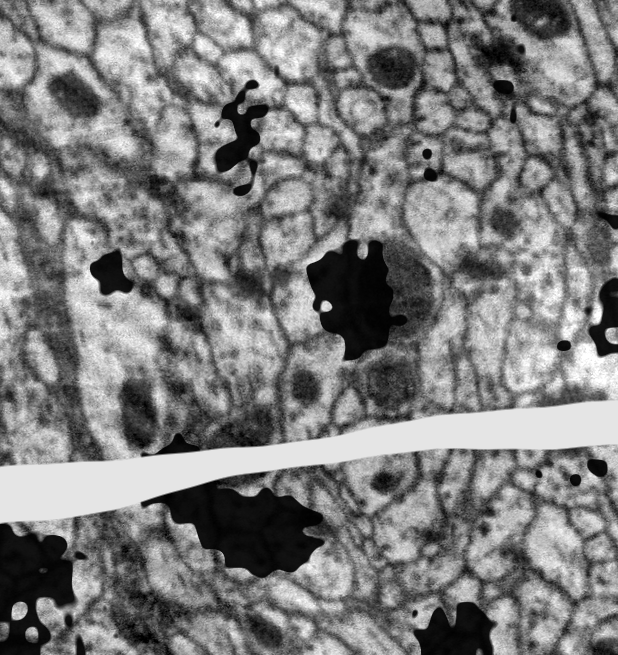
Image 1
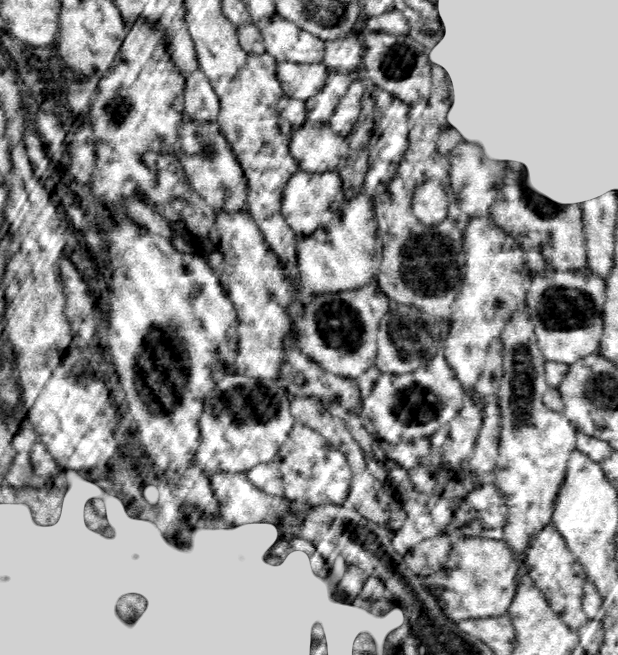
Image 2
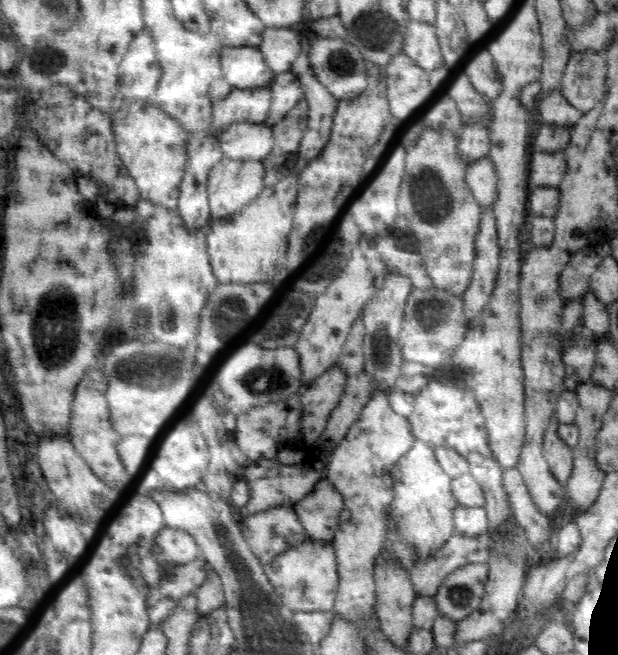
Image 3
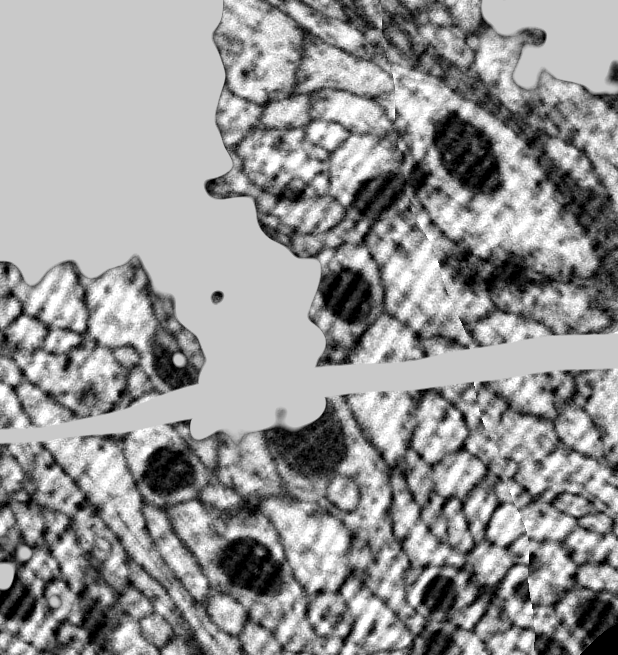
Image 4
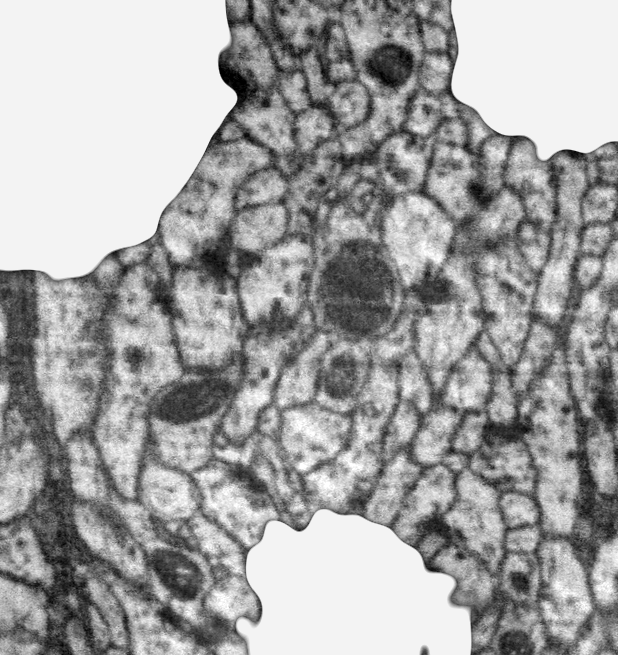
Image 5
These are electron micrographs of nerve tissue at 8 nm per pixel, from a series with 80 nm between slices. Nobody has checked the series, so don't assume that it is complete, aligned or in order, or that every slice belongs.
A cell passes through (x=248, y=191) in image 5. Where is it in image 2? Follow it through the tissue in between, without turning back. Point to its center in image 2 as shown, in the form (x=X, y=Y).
(x=318, y=149)

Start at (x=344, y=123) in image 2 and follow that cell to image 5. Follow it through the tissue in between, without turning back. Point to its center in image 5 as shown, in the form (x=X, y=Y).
(x=312, y=129)

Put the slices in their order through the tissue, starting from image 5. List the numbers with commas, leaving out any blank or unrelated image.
5, 1, 3, 4, 2

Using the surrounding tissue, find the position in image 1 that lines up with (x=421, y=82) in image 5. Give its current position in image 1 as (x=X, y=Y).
(x=429, y=82)

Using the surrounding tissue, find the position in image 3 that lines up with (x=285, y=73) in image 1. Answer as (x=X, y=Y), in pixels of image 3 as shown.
(x=267, y=17)

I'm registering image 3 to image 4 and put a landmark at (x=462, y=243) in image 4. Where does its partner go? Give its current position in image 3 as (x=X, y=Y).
(x=119, y=257)

